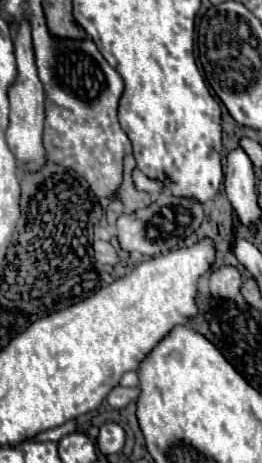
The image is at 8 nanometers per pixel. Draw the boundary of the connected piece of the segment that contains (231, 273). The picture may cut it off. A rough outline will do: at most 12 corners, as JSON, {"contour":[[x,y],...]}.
{"contour":[[223,266],[209,276],[215,298],[233,300],[243,284],[233,266]]}

